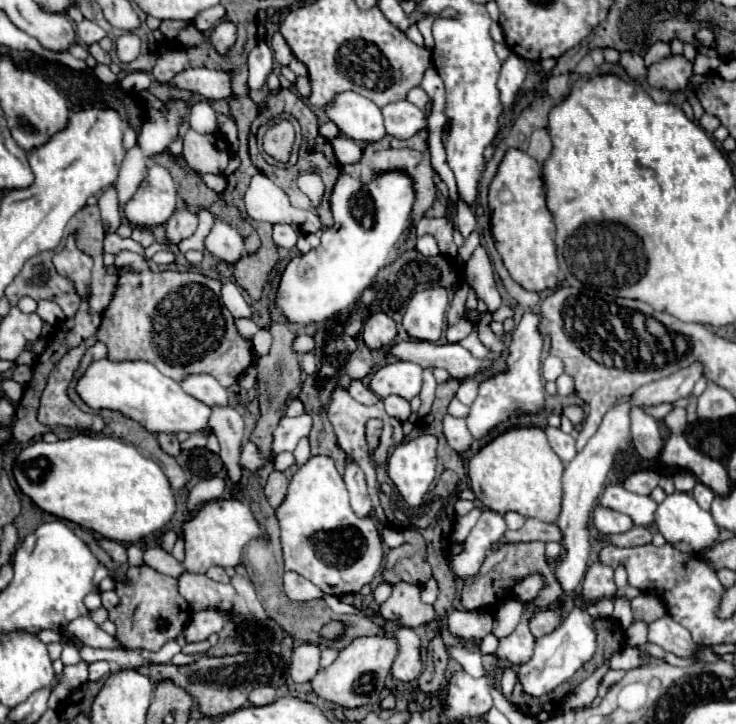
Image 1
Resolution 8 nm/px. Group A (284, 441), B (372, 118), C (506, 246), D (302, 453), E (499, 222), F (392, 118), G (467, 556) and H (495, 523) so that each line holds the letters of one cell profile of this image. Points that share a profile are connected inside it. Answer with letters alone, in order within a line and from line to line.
A
B
C E
D
F
G H

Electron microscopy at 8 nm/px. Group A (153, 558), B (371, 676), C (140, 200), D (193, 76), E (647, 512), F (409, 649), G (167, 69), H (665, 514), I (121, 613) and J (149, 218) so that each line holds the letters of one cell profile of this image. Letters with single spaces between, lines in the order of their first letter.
A
B
C J
D
E
F
G
H
I

